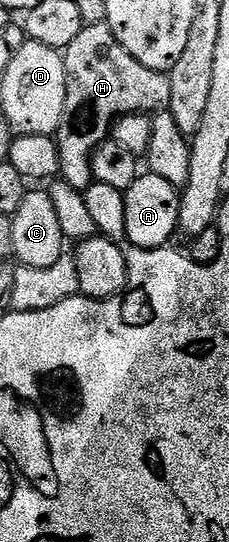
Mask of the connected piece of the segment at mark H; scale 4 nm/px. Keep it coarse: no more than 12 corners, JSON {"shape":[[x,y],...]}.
{"shape":[[102,25],[63,53],[61,180],[87,191],[120,117],[167,109],[169,79]]}

